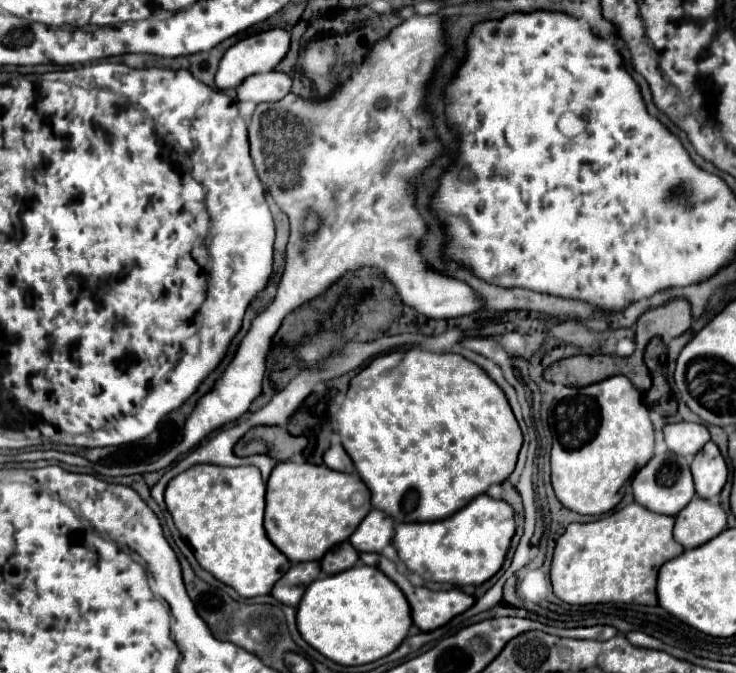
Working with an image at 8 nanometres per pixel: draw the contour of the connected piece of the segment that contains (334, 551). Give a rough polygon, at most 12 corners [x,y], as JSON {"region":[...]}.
{"region":[[345,540],[321,558],[325,574],[355,566],[359,552]]}

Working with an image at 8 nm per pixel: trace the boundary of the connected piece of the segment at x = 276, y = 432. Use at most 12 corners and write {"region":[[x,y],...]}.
{"region":[[283,426],[251,428],[235,444],[237,456],[269,454],[281,462],[305,446]]}

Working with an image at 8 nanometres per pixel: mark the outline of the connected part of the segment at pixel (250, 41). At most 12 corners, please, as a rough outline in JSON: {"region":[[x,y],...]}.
{"region":[[283,28],[233,44],[219,62],[219,90],[275,70],[289,50]]}

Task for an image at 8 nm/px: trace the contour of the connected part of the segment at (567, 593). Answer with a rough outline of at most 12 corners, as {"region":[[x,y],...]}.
{"region":[[637,502],[555,544],[567,604],[655,606],[675,518]]}

